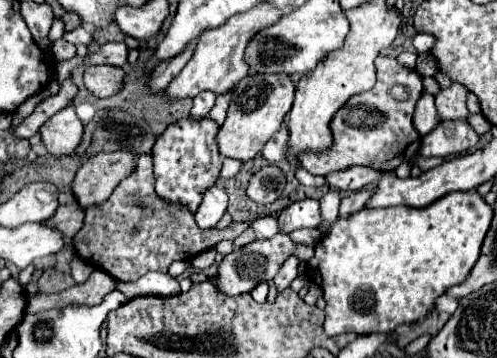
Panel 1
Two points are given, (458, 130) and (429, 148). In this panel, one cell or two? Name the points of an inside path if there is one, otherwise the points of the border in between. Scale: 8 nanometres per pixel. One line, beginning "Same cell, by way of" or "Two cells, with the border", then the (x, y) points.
Same cell, by way of (436, 148)

